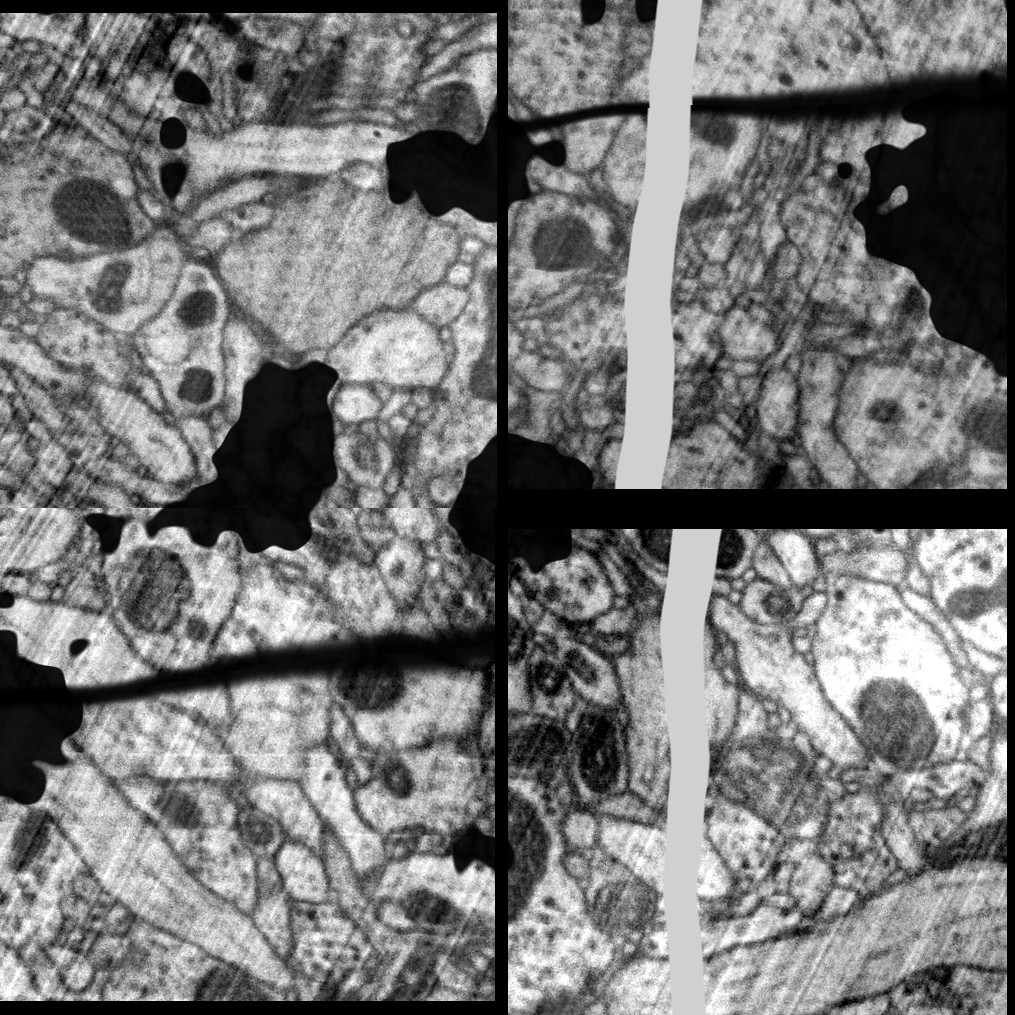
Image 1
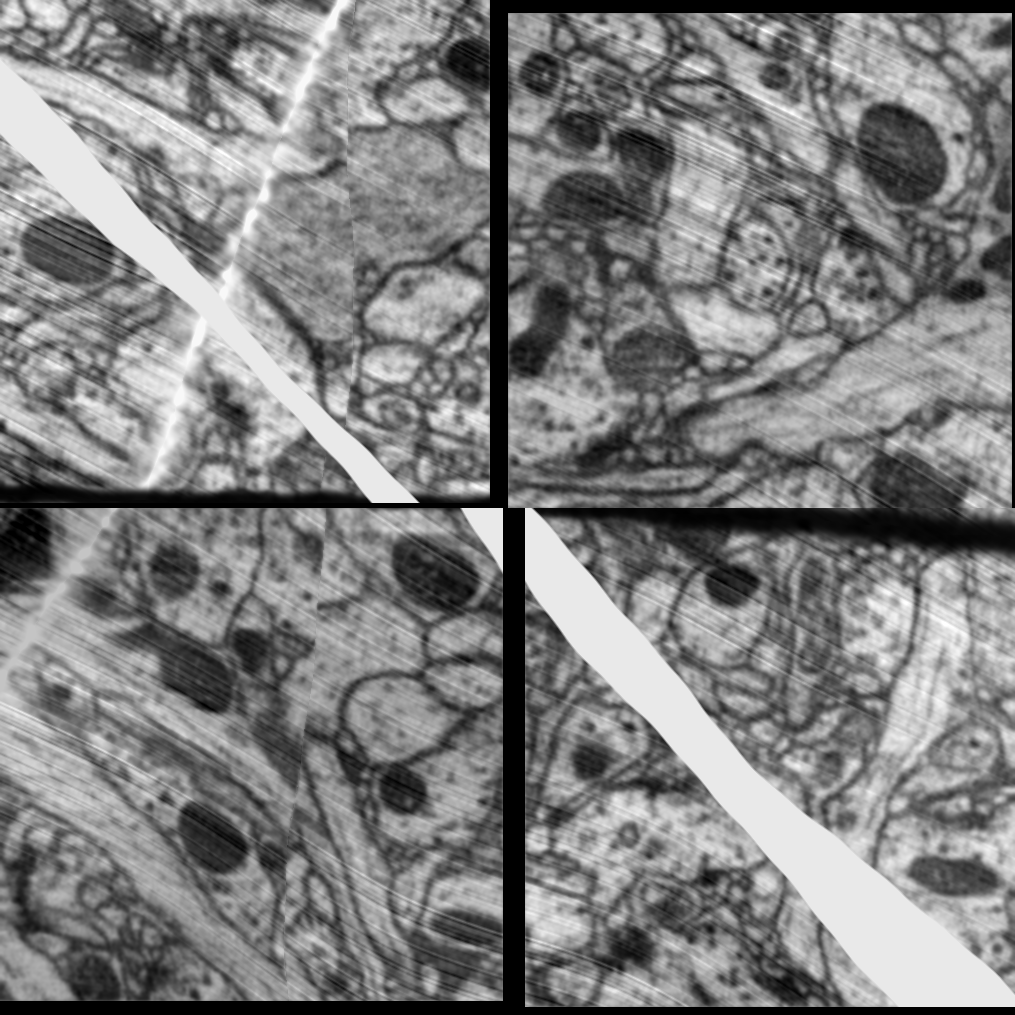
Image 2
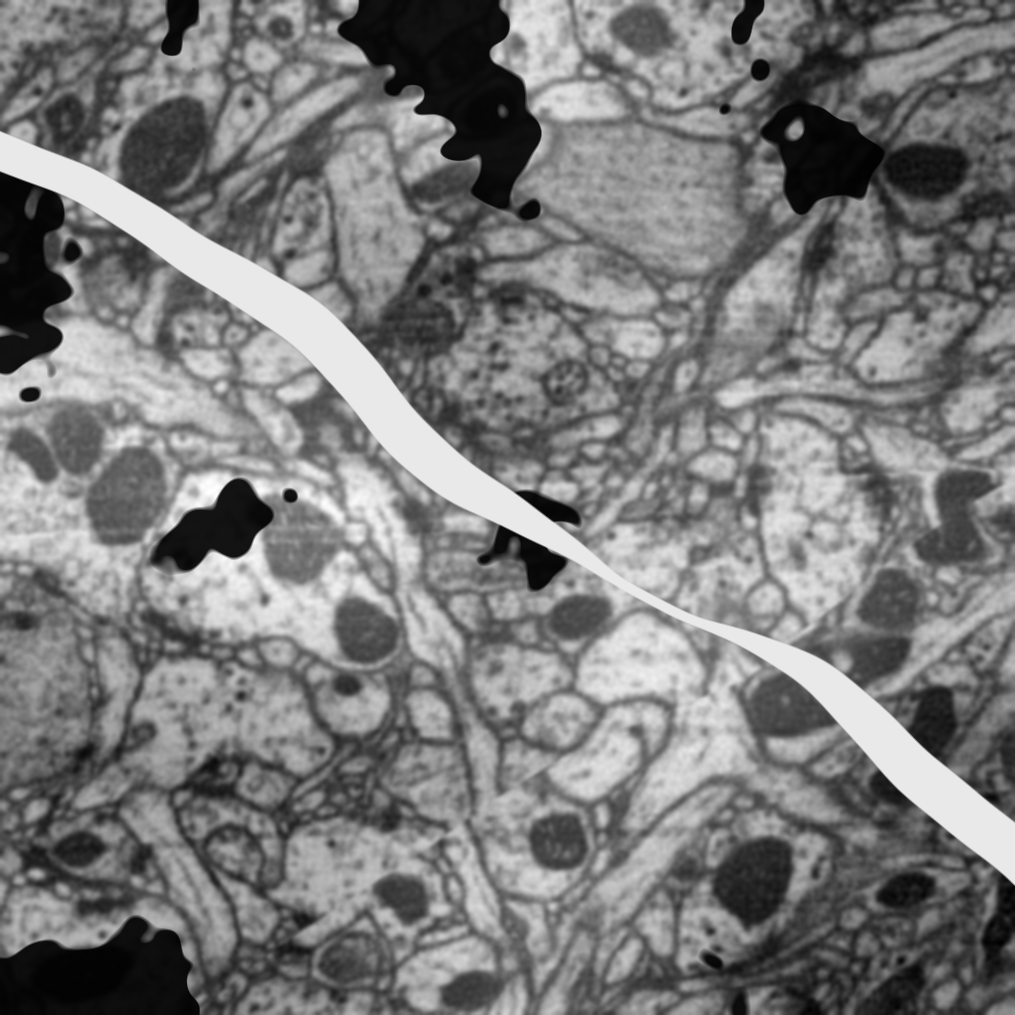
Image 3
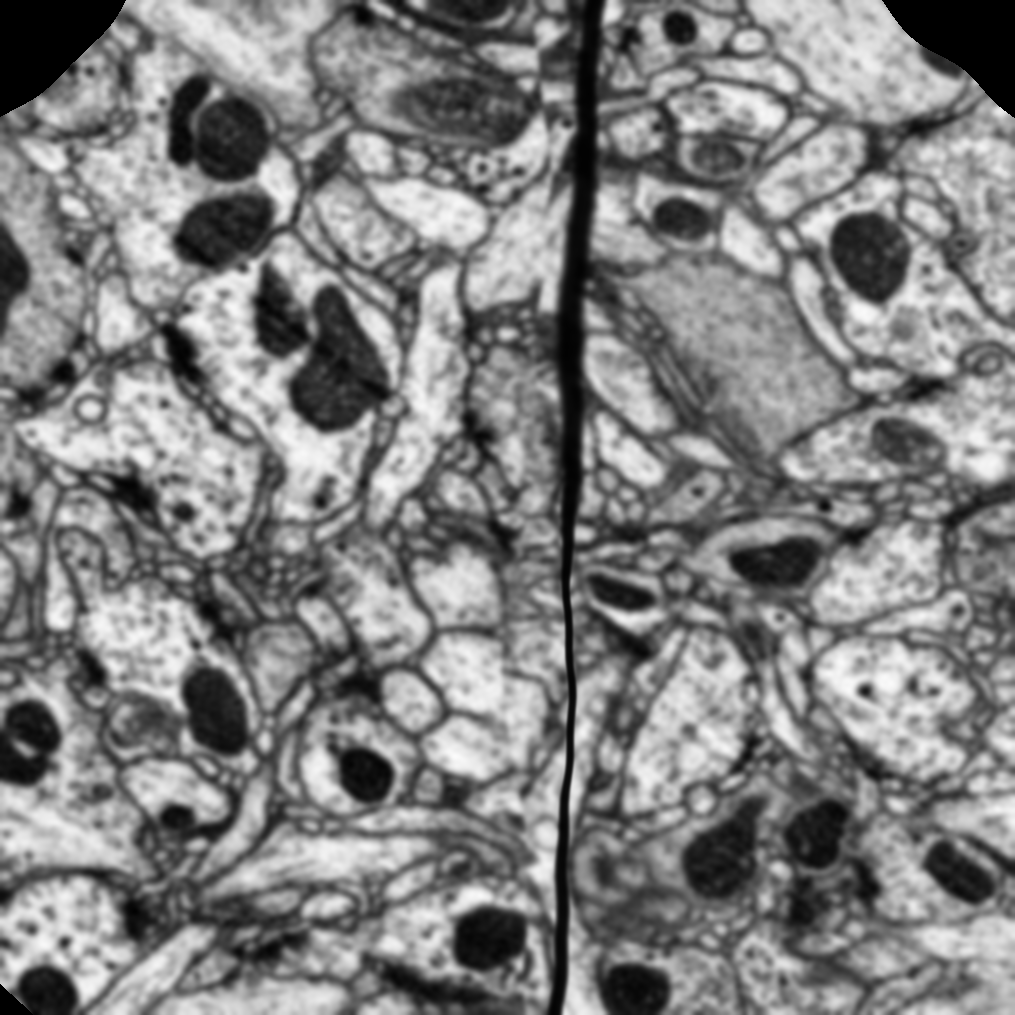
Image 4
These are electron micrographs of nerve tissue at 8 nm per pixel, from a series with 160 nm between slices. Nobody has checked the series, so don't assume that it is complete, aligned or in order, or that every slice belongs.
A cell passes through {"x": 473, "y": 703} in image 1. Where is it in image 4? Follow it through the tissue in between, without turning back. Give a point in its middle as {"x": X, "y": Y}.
{"x": 461, "y": 745}

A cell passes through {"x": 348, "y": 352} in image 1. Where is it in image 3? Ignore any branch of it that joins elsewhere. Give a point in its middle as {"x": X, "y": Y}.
{"x": 594, "y": 279}

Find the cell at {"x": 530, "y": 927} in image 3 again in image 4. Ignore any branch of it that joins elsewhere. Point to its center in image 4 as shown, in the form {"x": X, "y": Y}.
{"x": 285, "y": 780}

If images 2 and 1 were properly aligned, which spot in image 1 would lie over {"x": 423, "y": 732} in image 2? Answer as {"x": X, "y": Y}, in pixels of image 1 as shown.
{"x": 406, "y": 700}

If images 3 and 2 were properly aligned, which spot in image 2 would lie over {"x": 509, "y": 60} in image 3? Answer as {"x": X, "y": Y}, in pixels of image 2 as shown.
{"x": 548, "y": 79}

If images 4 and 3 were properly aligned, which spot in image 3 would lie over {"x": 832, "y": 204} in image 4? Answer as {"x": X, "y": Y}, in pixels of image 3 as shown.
{"x": 579, "y": 14}

